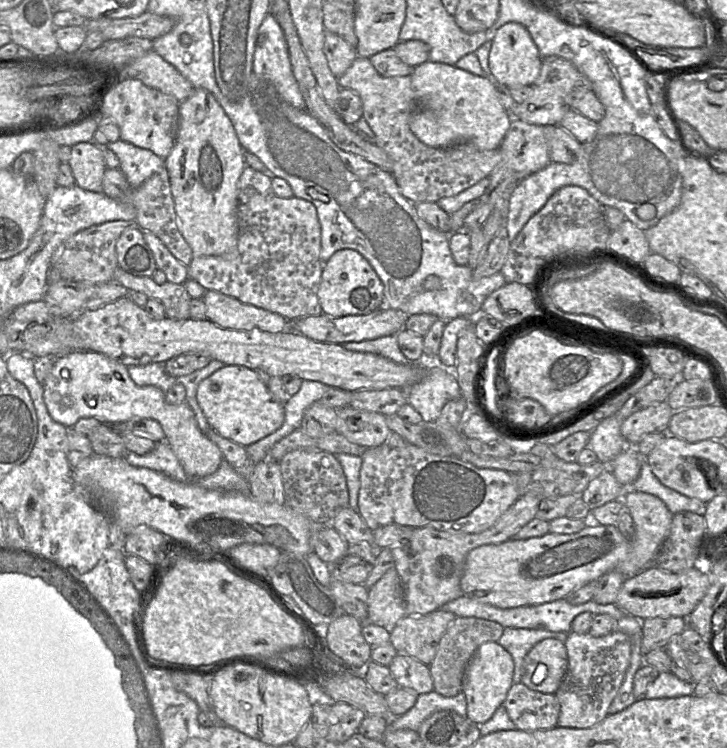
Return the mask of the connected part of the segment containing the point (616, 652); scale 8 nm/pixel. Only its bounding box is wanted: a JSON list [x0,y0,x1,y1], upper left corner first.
[554,631,631,728]

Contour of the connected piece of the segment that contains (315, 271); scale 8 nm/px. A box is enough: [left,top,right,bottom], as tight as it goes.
[188,166,322,322]

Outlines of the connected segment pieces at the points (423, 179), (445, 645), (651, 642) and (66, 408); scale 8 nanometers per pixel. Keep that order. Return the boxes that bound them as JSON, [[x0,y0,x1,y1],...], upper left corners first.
[[337,56,501,204],[429,617,504,697],[641,618,687,656],[42,351,222,477]]

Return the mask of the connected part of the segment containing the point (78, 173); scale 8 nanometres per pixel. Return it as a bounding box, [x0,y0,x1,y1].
[68,142,106,192]

